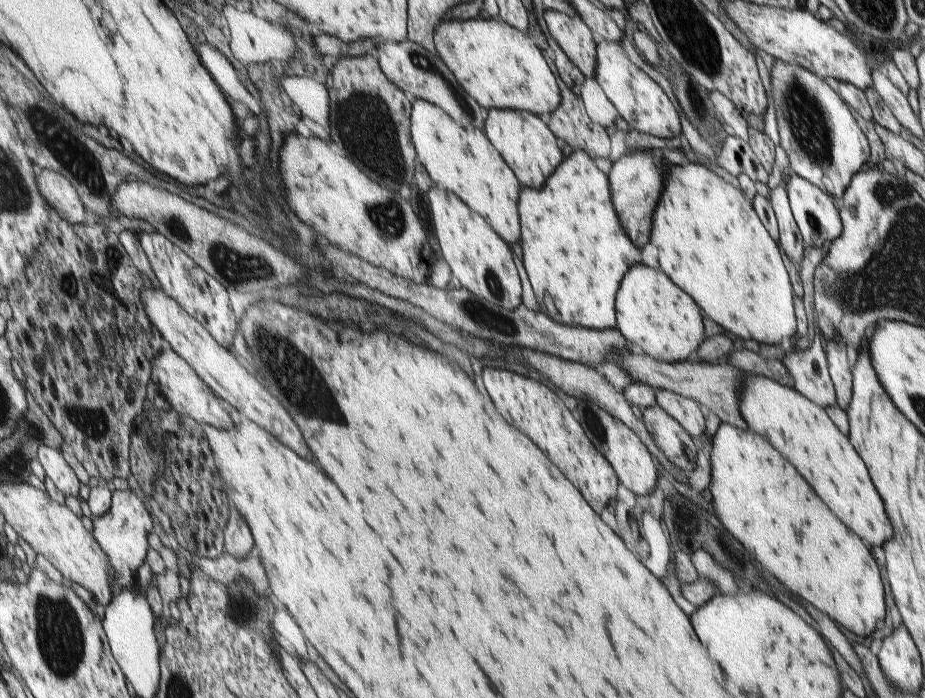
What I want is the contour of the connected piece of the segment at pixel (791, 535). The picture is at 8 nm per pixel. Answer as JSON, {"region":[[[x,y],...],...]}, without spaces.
{"region":[[[721,423],[711,444],[709,489],[714,512],[721,526],[790,592],[816,606],[850,632],[864,638],[872,636],[878,618],[886,618],[886,602],[878,566],[864,542],[828,510],[828,506],[816,496],[816,492],[798,474],[792,463],[763,436]]]}

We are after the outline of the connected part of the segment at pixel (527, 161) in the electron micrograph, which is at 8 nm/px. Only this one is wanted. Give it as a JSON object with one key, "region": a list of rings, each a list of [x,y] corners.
{"region":[[[490,109],[487,125],[483,128],[488,138],[496,142],[496,150],[516,166],[516,174],[520,174],[522,187],[541,189],[547,178],[554,174],[562,163],[562,152],[556,144],[556,137],[548,130],[548,126],[539,116],[526,111],[510,109]]]}

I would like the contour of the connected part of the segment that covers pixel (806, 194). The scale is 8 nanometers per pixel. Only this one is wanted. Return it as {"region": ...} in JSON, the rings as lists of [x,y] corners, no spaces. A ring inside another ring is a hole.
{"region":[[[795,173],[786,177],[786,189],[789,206],[803,242],[806,244],[805,247],[822,249],[842,234],[842,222],[839,212],[834,206],[833,199],[827,193]]]}

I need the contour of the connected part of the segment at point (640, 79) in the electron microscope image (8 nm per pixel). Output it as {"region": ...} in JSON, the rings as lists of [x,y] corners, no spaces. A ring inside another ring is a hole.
{"region":[[[598,39],[599,41],[599,64],[596,70],[596,81],[604,90],[604,93],[616,110],[629,125],[639,132],[644,132],[657,138],[670,139],[680,136],[680,118],[670,102],[670,98],[662,92],[662,88],[642,72],[638,66],[634,66],[626,56],[620,44],[612,44],[608,40]]]}

